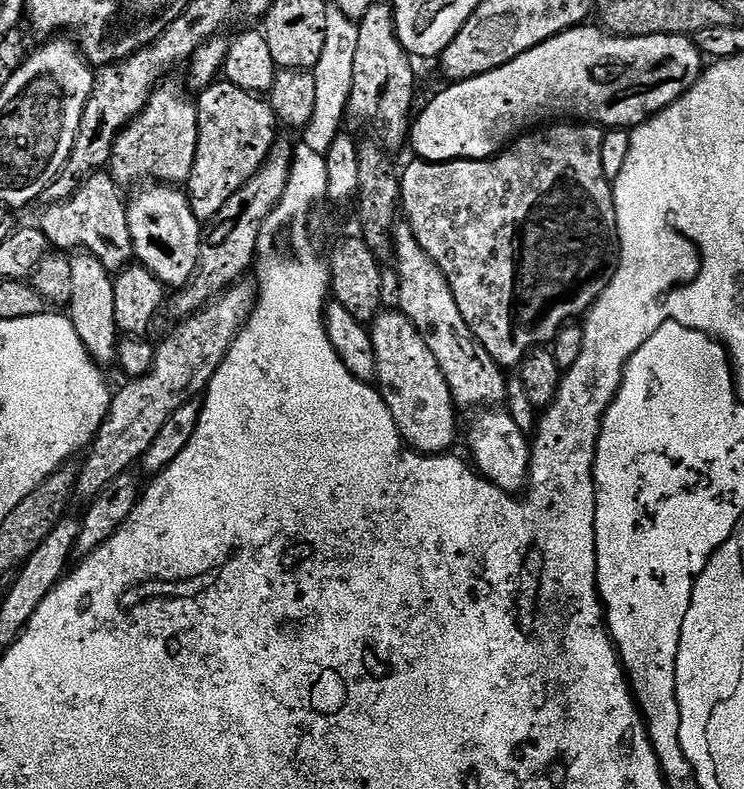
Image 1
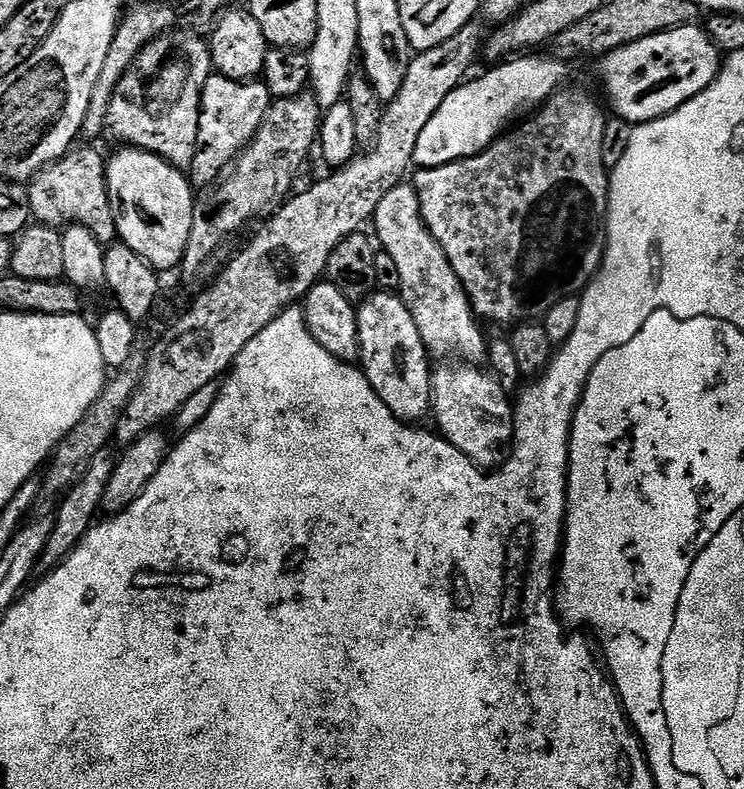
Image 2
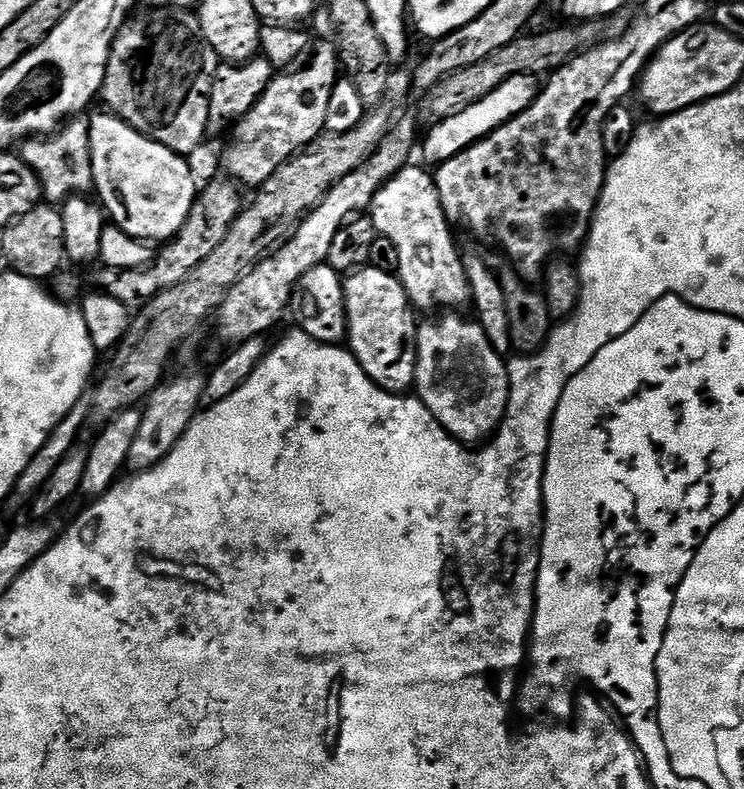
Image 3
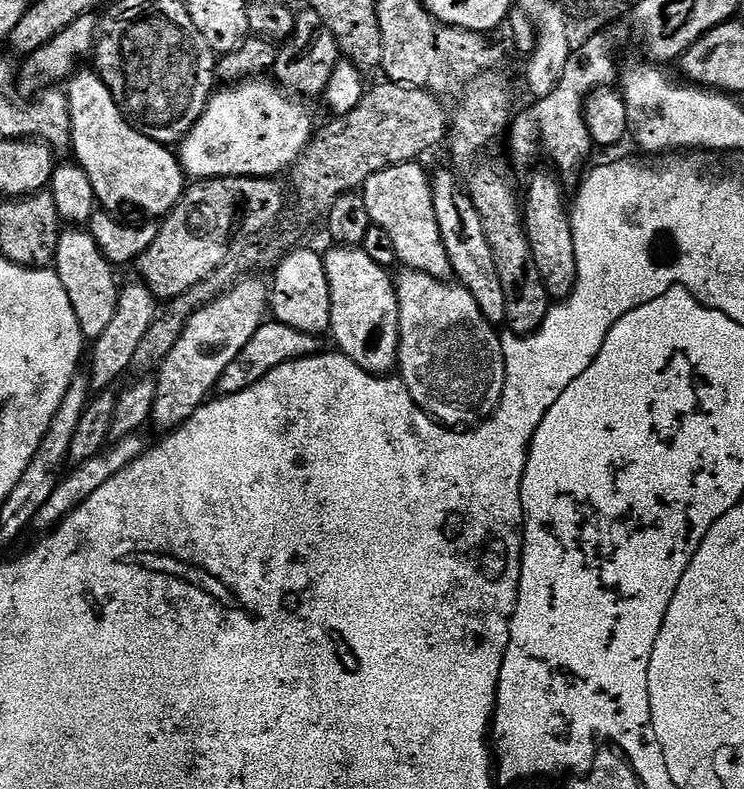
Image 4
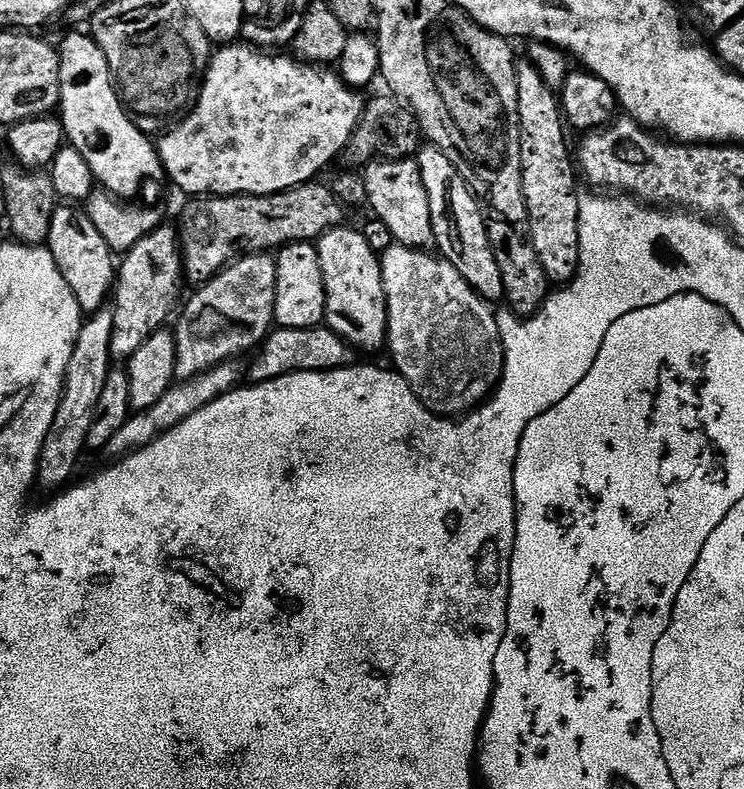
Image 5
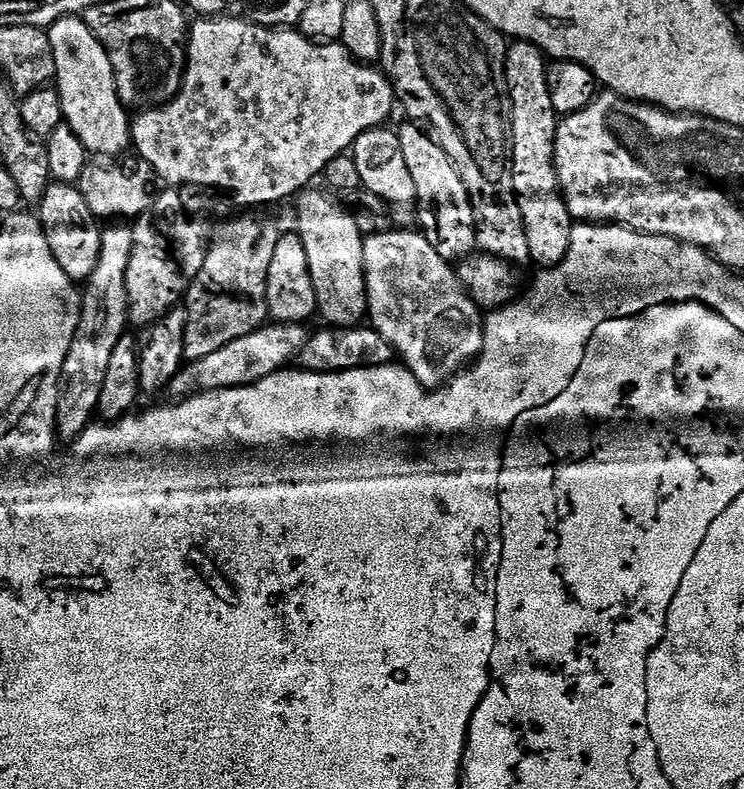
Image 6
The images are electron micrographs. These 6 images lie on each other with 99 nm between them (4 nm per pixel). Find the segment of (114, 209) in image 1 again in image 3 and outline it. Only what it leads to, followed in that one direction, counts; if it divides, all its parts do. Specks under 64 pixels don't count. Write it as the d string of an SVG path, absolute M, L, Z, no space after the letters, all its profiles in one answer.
M83 115L73 116L55 132L43 137L25 140L19 145L21 160L34 170L44 191L43 199L49 205L60 206L69 196L88 194L94 188L94 170L90 154L90 123Z

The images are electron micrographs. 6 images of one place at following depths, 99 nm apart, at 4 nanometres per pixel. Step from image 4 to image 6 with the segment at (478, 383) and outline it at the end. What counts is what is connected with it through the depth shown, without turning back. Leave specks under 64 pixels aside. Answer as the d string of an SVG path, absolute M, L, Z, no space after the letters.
M381 230L364 242L367 319L421 386L435 390L479 359L486 316L460 283L457 269L430 246L422 231L396 231Z

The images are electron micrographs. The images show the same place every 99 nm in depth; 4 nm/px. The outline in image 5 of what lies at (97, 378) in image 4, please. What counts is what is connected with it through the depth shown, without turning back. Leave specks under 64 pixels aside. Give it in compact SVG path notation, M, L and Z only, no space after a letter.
M175 227L156 228L142 242L123 253L118 264L114 295L110 300L114 318L114 334L110 334L110 350L116 362L127 362L158 329L169 323L168 315L180 296L182 284L181 240Z

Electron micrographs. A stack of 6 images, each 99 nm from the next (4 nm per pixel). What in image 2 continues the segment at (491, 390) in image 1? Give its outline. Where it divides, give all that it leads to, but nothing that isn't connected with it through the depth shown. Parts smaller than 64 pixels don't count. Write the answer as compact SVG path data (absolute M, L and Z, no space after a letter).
M401 182L394 186L394 190L390 190L382 202L378 202L375 224L375 239L398 266L401 283L399 298L406 310L410 310L410 318L414 318L414 326L418 326L418 334L422 334L429 357L444 356L440 358L455 358L465 364L483 365L488 355L488 345L480 329L481 321L472 311L472 303L468 301L462 282L458 282L458 274L454 274L454 266L450 266L450 258L446 258L442 246L438 246L430 234L422 218L418 194L411 183Z

